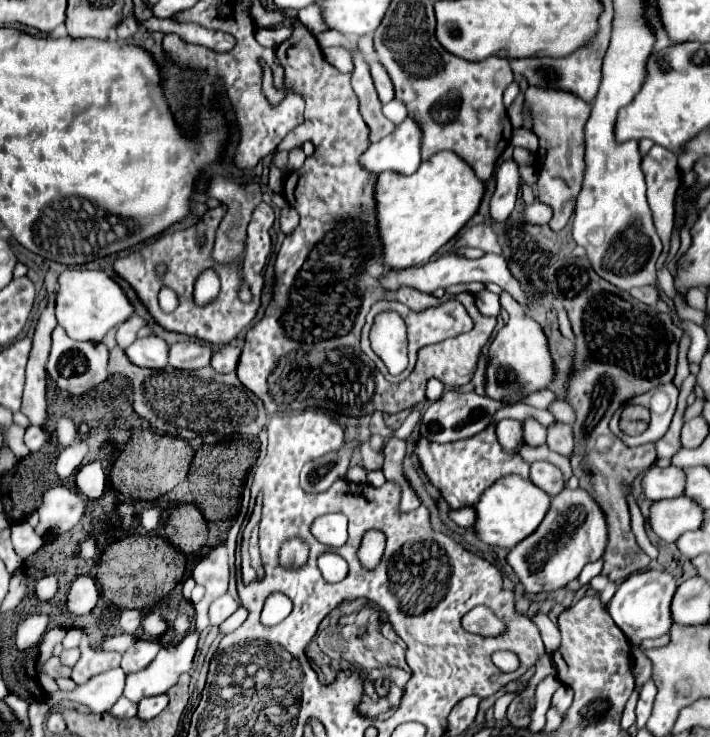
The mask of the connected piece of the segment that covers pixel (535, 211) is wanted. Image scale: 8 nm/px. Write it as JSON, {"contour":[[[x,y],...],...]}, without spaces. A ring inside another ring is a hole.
{"contour":[[[535,200],[531,206],[525,208],[525,222],[531,224],[549,224],[551,220],[551,208],[541,204],[539,200]]]}

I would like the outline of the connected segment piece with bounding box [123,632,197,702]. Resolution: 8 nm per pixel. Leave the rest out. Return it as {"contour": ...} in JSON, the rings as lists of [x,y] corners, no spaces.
{"contour":[[[197,632],[187,634],[175,650],[161,648],[155,660],[141,672],[129,674],[123,696],[131,702],[139,702],[147,696],[165,694],[183,672],[191,670],[193,654],[197,650]]]}

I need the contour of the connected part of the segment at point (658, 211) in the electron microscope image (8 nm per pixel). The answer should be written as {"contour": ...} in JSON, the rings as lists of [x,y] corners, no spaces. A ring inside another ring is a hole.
{"contour":[[[653,146],[643,158],[643,172],[647,182],[647,200],[653,210],[655,228],[663,242],[663,252],[669,252],[671,232],[673,232],[673,198],[681,184],[681,174],[677,168],[677,156],[667,148]]]}

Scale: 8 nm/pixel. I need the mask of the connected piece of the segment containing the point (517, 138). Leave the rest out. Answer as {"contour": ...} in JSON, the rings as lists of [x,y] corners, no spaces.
{"contour":[[[519,128],[513,132],[513,140],[511,140],[513,146],[523,146],[523,148],[529,148],[529,150],[537,150],[537,136],[533,130],[525,130],[525,128]]]}

